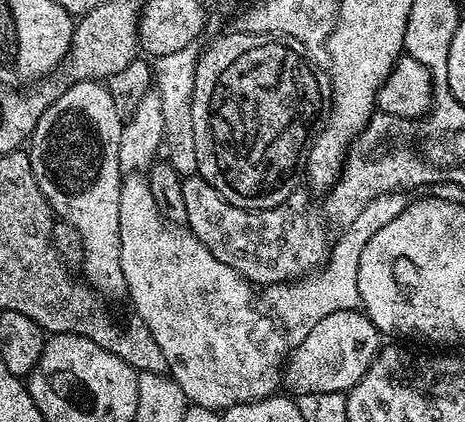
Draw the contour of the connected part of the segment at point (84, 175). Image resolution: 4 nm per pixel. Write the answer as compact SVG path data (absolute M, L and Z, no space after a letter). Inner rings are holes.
M86 80L66 85L66 87L66 90L62 89L58 93L57 99L39 116L39 124L35 124L33 135L28 140L27 153L31 160L31 172L35 172L35 184L39 184L39 192L43 192L43 196L49 207L53 209L54 215L60 221L71 224L71 228L75 228L75 232L79 232L79 236L83 240L83 260L80 269L85 270L85 274L83 273L84 281L88 282L96 294L101 295L106 300L124 299L128 295L129 289L127 288L127 280L123 276L123 264L119 260L119 252L121 251L119 244L119 192L123 181L123 171L119 164L119 140L121 139L123 115L115 108L115 100L111 100L108 85L102 84L100 81Z

